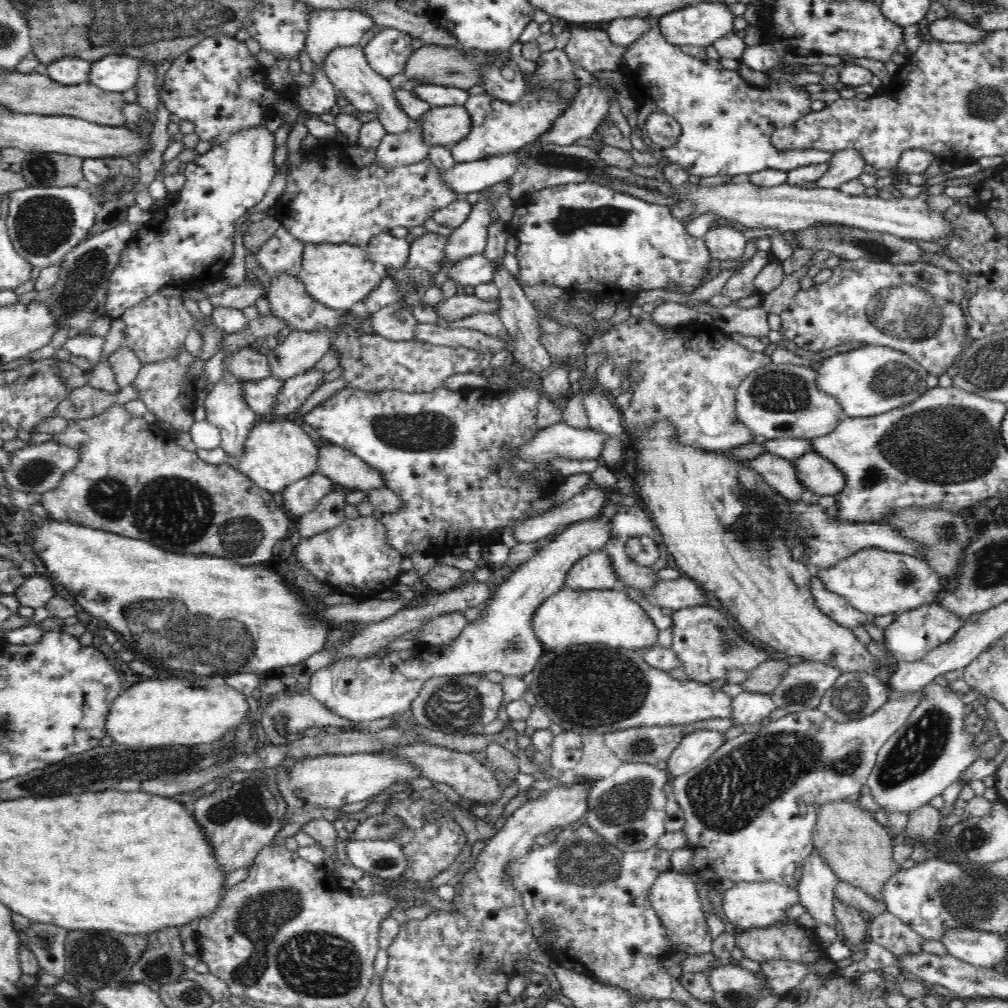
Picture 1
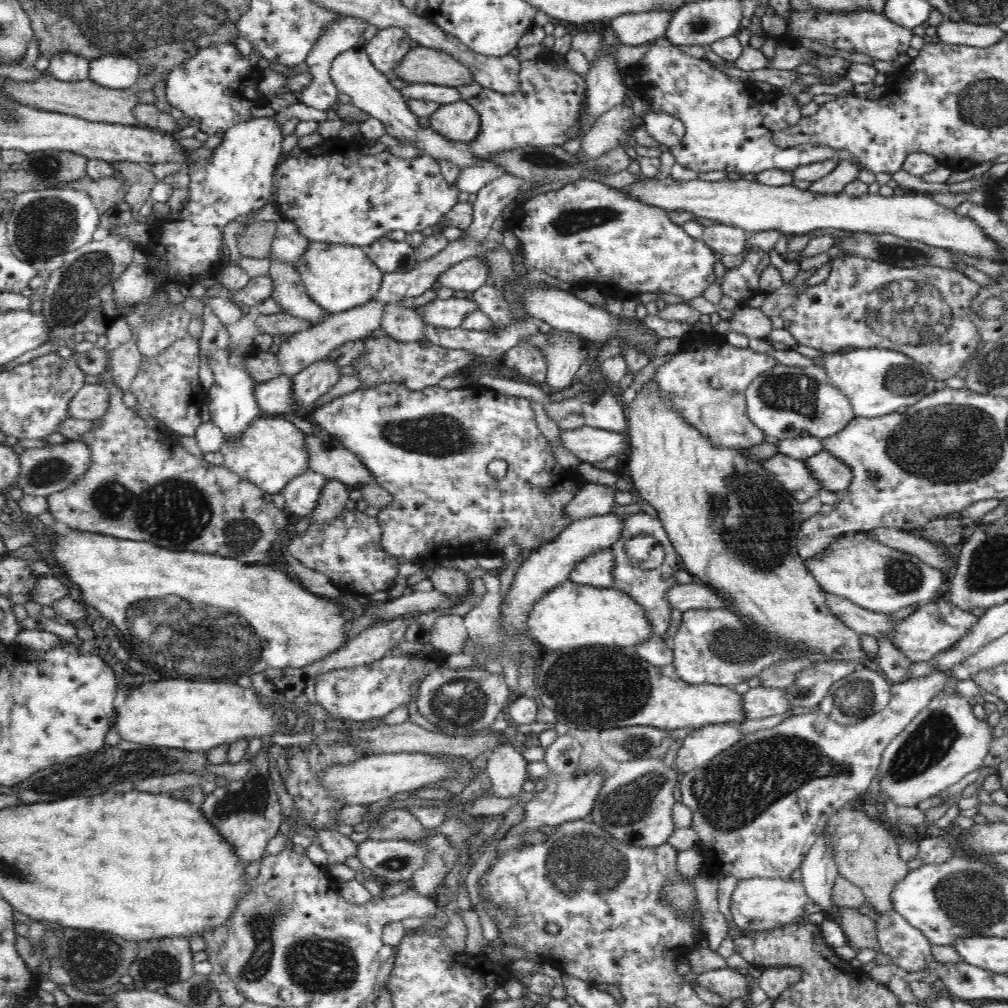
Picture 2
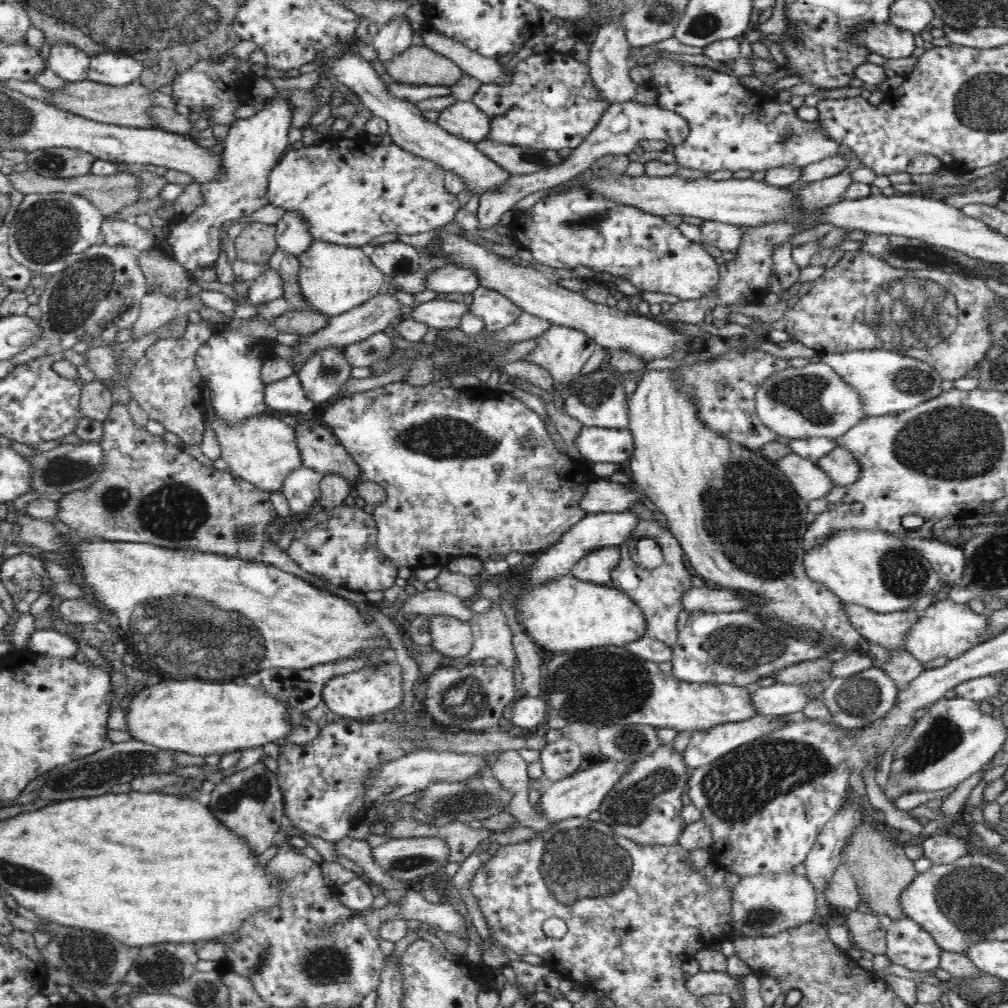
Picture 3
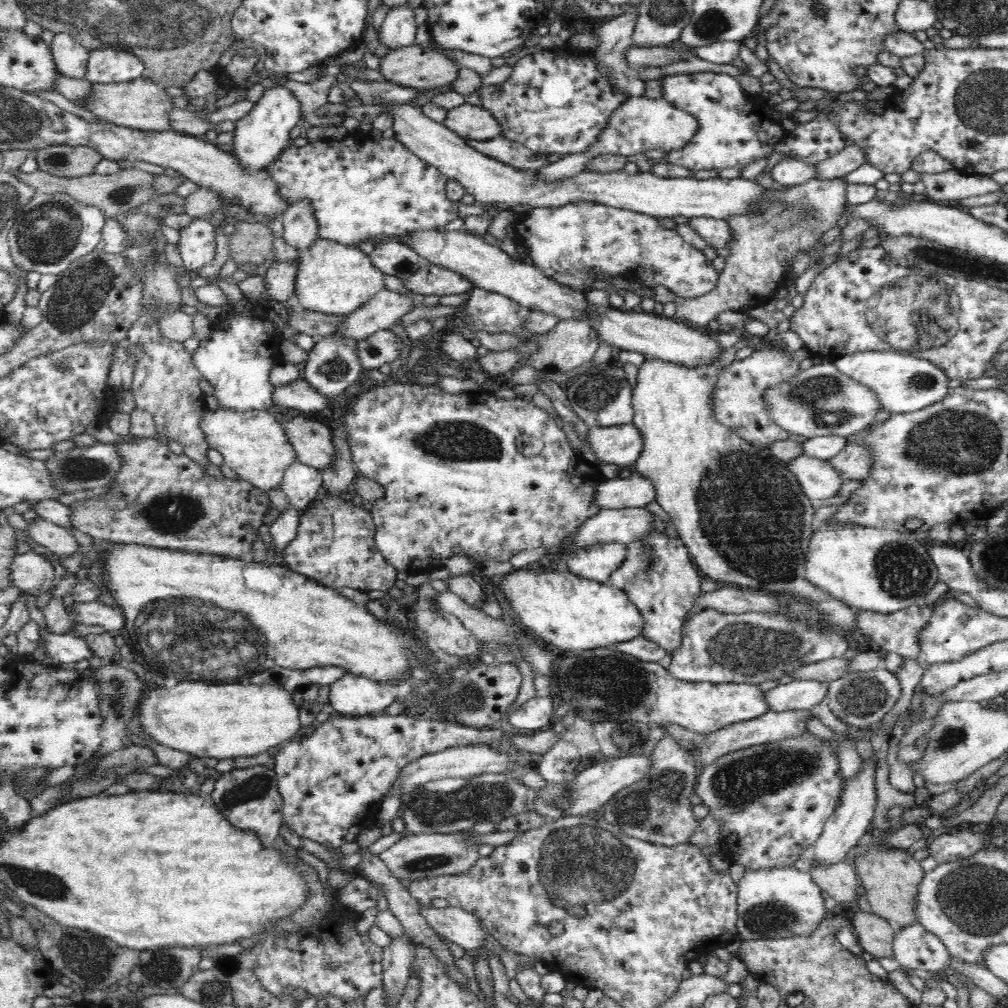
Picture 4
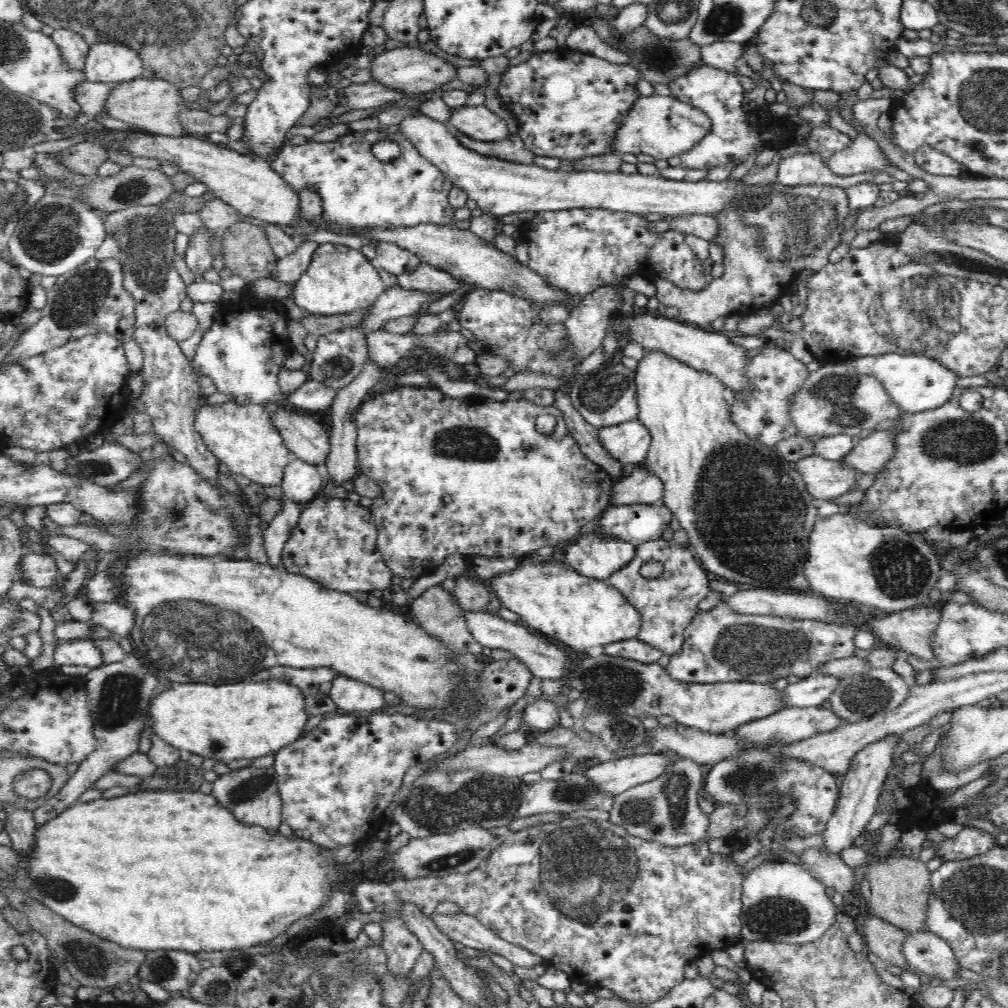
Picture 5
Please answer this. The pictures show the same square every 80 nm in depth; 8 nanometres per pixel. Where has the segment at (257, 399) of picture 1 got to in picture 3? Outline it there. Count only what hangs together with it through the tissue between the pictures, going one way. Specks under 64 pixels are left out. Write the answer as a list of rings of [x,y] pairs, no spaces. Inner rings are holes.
[[[296,373],[278,382],[266,384],[264,403],[273,411],[300,413],[301,415],[309,415],[319,405],[306,397]]]

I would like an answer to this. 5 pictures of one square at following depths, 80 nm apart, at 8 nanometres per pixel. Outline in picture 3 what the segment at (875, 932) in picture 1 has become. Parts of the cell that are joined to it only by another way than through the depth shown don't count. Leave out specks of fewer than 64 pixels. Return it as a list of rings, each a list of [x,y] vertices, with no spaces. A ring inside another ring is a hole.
[[[910,918],[890,920],[886,927],[886,956],[893,964],[914,972],[940,969],[938,943]]]

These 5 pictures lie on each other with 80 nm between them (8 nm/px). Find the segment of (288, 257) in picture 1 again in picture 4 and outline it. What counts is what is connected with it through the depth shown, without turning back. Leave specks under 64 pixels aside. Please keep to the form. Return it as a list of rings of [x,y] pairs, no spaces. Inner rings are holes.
[[[300,200],[288,206],[281,216],[284,232],[282,238],[299,251],[307,249],[318,234],[318,221],[314,216],[313,206],[307,200]]]

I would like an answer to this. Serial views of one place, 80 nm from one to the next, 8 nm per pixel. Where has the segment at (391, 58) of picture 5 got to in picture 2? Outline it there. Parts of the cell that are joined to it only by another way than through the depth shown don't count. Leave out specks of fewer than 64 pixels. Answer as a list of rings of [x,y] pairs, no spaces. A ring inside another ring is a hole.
[[[430,47],[411,49],[394,72],[407,83],[434,83],[460,87],[474,80],[472,71],[458,59]]]

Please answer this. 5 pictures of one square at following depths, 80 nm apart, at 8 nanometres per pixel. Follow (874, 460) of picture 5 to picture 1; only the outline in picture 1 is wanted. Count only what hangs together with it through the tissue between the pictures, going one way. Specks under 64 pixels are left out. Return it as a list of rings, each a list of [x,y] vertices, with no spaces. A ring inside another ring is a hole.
[[[810,451],[793,463],[808,495],[836,496],[846,486],[845,474],[821,454]]]

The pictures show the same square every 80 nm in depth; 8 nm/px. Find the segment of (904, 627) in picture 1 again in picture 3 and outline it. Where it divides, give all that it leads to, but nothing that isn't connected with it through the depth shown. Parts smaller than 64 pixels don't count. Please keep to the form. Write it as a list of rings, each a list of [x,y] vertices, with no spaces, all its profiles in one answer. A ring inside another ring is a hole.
[[[940,598],[932,602],[924,614],[920,615],[914,628],[908,630],[905,650],[921,663],[934,660],[934,658],[942,658],[942,661],[946,661],[958,658],[972,647],[993,638],[990,637],[990,631],[988,631],[986,614],[974,612],[968,604],[958,604],[950,598]]]

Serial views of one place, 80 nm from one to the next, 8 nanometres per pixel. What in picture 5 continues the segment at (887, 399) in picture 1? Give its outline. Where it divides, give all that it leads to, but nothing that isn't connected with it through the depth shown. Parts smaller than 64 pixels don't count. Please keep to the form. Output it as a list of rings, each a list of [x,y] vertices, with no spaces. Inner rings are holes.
[[[897,353],[882,354],[882,356],[860,356],[843,360],[840,364],[856,369],[858,375],[874,377],[884,387],[888,397],[894,401],[894,405],[900,407],[904,413],[918,413],[926,410],[942,408],[950,401],[956,381],[960,378],[954,371],[948,370],[936,359],[927,358],[924,355],[900,355]]]

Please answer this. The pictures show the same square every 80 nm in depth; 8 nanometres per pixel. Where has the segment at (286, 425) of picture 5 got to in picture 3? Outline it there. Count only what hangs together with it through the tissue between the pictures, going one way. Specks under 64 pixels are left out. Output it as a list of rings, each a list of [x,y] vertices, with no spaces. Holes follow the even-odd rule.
[[[309,418],[301,423],[295,430],[302,466],[323,475],[341,474],[354,485],[361,470],[346,447],[326,426],[316,424]]]

